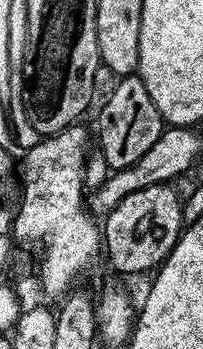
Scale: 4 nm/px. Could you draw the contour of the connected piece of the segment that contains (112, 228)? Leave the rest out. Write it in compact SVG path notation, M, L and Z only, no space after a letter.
M152 184L152 188L140 188L140 192L124 196L104 218L105 257L110 257L111 264L122 274L142 274L161 266L184 229L182 205L183 199L170 184Z

